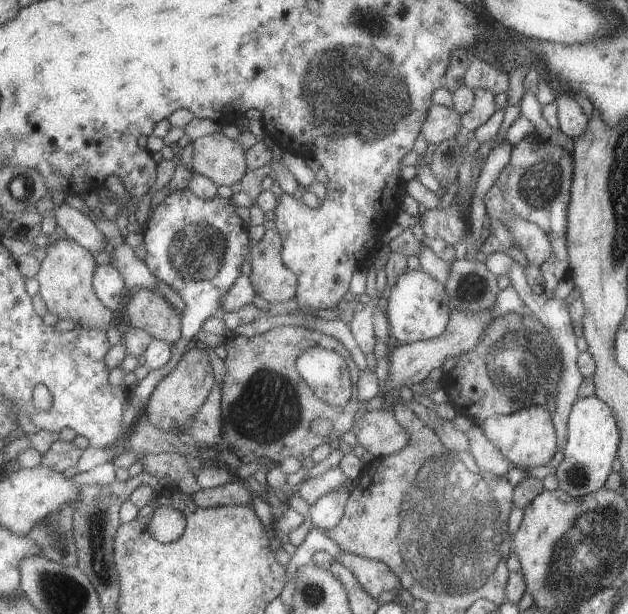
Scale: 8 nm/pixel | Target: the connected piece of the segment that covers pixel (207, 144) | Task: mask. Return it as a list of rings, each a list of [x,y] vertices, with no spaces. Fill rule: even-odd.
[[[215,132],[197,138],[192,145],[195,172],[213,179],[218,186],[235,185],[245,179],[249,170],[247,152],[236,139]]]

